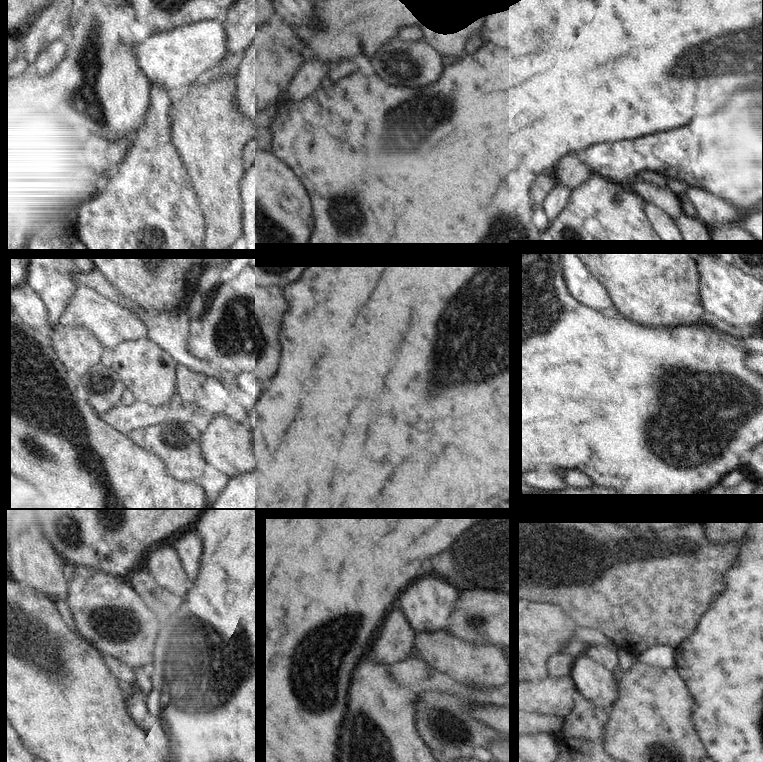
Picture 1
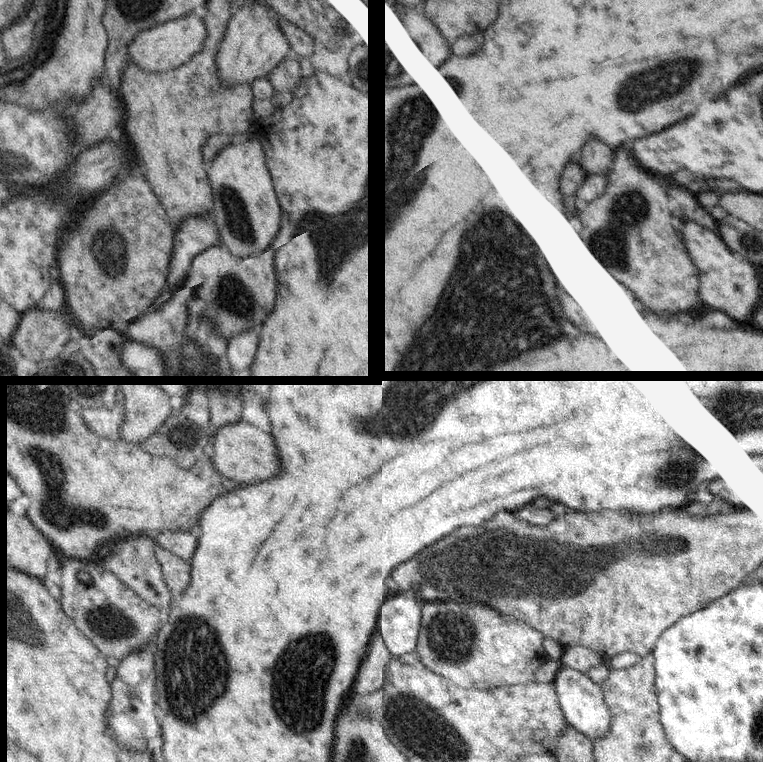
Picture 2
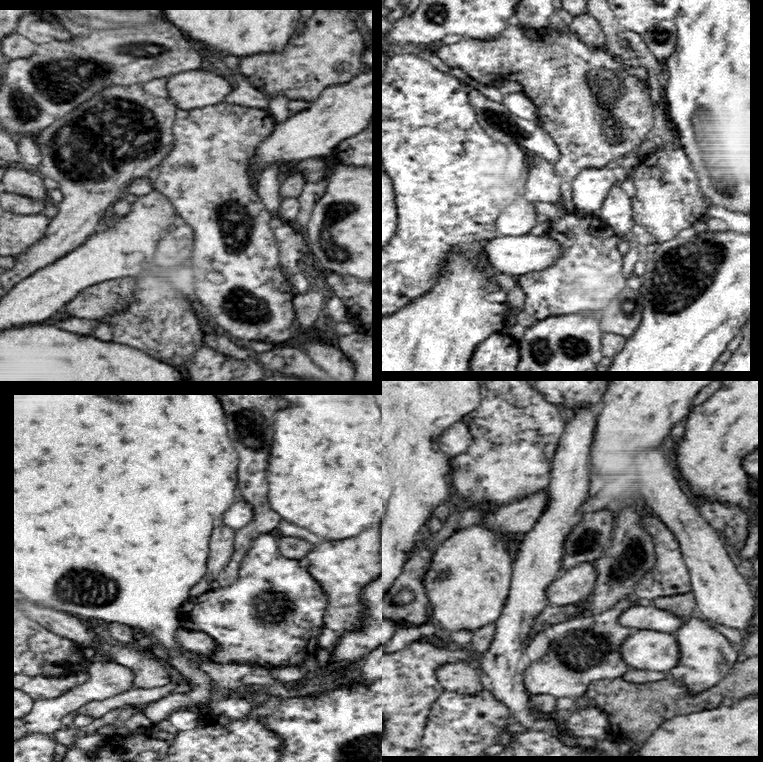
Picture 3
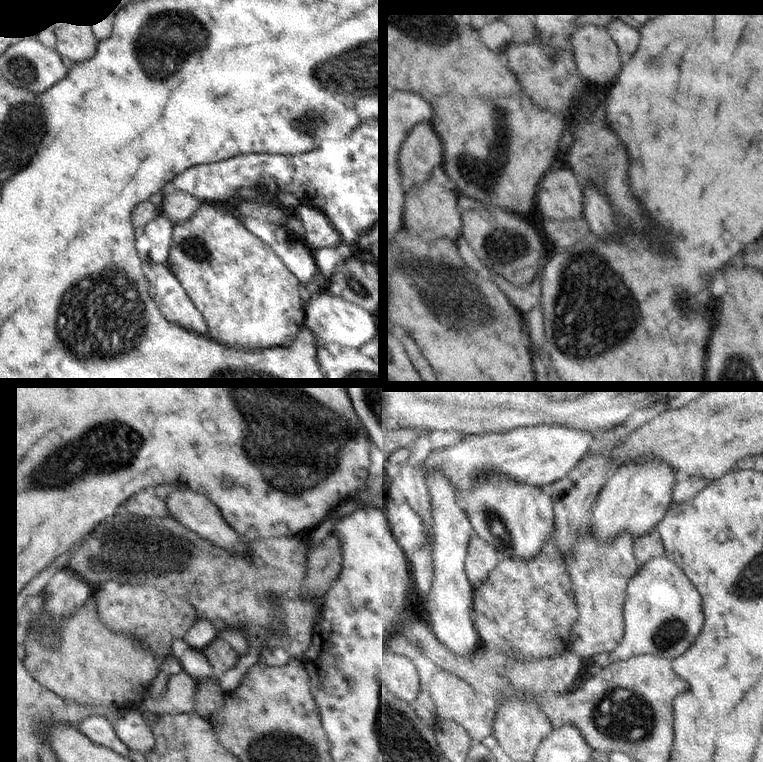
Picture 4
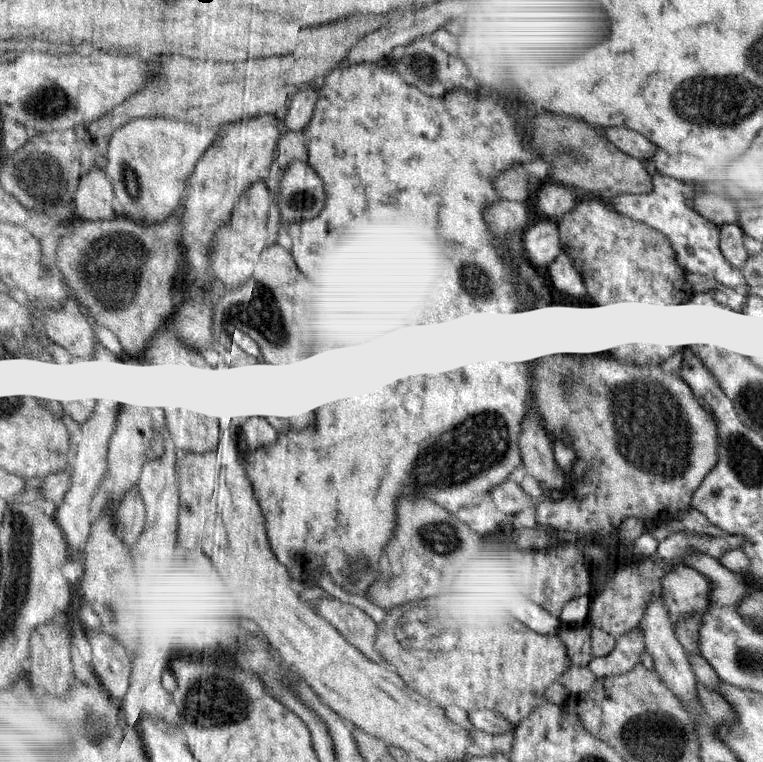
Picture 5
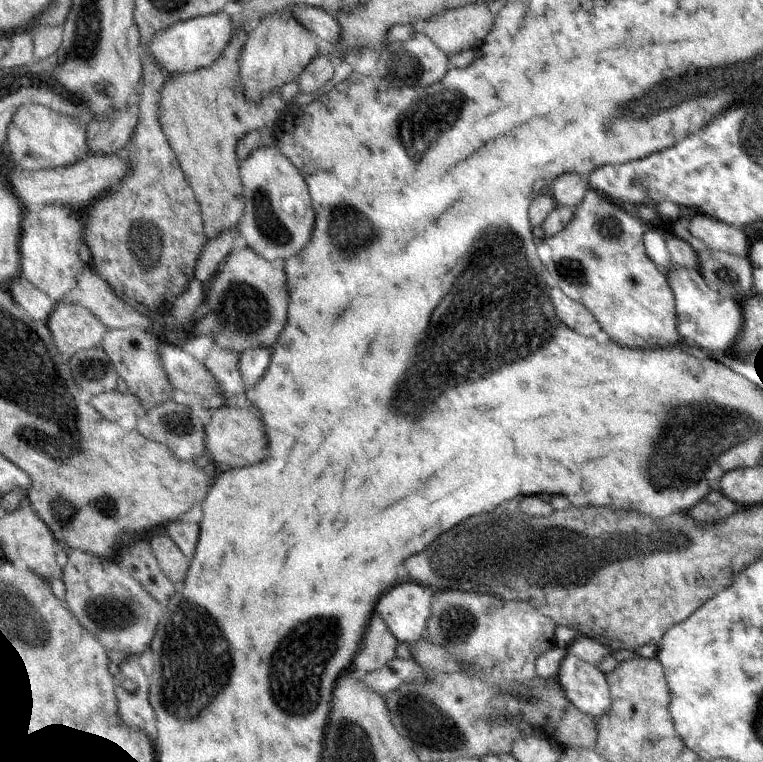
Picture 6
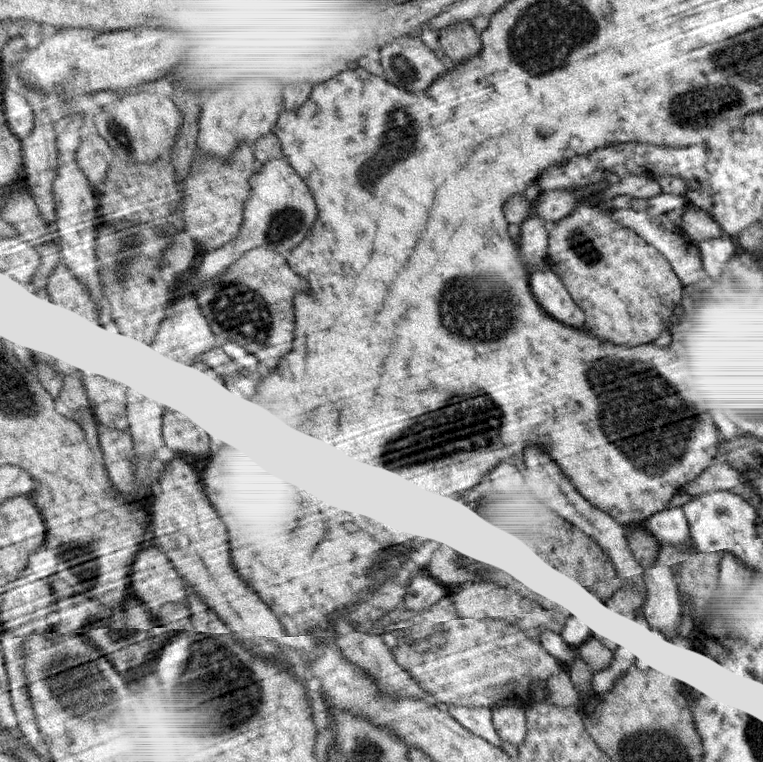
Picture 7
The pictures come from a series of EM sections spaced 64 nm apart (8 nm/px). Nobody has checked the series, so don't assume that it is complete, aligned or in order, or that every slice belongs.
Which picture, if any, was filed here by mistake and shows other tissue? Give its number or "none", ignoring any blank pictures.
3

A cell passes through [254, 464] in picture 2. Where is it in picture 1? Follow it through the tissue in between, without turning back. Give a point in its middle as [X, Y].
[228, 444]

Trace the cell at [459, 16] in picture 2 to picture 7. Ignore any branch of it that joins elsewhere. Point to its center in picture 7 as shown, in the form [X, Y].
[461, 42]

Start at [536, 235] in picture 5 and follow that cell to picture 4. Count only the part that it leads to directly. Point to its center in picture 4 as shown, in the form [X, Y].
[160, 232]

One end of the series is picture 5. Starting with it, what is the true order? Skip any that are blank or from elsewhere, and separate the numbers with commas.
5, 7, 4, 1, 6, 2

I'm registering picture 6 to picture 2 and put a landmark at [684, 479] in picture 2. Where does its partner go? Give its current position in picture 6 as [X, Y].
[687, 474]

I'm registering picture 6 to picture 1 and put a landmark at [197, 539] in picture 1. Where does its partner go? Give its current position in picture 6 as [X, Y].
[196, 528]

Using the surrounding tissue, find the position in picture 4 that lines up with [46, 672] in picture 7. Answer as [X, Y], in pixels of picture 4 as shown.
[430, 288]

